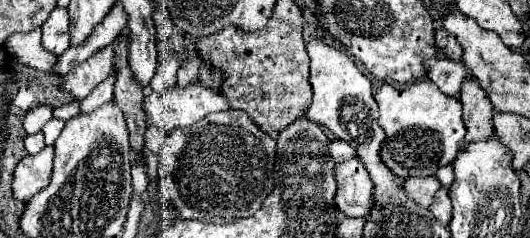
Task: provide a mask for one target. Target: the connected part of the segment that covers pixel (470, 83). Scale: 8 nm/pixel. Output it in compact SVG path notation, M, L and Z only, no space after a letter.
M473 77L465 79L459 99L463 103L463 121L467 127L465 141L481 141L483 137L491 137L493 105L487 93L481 89L481 85Z

